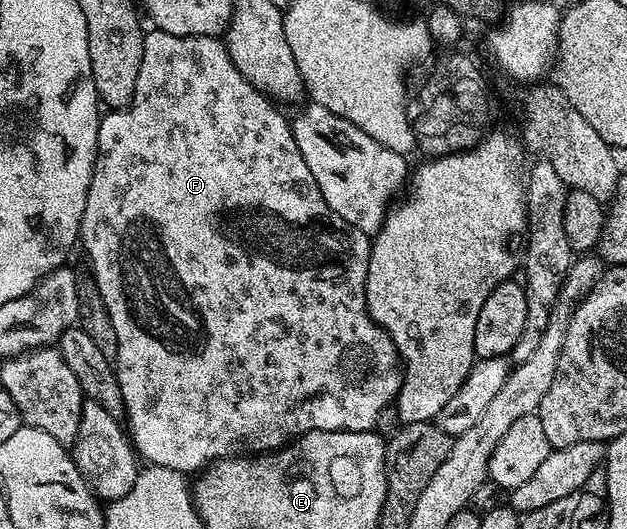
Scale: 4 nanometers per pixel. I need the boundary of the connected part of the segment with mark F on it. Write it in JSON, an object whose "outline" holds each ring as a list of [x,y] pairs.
{"outline":[[[151,28],[144,36],[144,55],[140,63],[140,75],[136,75],[136,91],[134,98],[125,109],[115,109],[107,112],[98,122],[98,154],[94,160],[92,179],[88,183],[88,199],[84,203],[82,226],[78,228],[80,245],[86,248],[86,257],[94,268],[92,278],[100,295],[103,297],[104,307],[108,317],[116,329],[116,338],[119,339],[119,355],[116,364],[120,391],[123,392],[125,405],[125,420],[128,424],[128,436],[136,450],[137,456],[143,462],[160,467],[172,467],[176,471],[187,475],[201,471],[207,464],[220,457],[237,457],[239,455],[257,455],[281,449],[290,444],[295,437],[312,431],[371,431],[379,424],[382,412],[395,404],[398,392],[402,386],[403,366],[400,364],[397,347],[392,343],[390,334],[382,329],[370,317],[366,309],[366,276],[368,275],[368,259],[370,258],[371,238],[362,229],[355,229],[344,219],[340,219],[324,203],[320,187],[308,171],[308,163],[304,163],[304,155],[300,155],[300,147],[296,147],[296,139],[291,122],[278,109],[271,98],[261,89],[244,79],[240,71],[232,63],[225,44],[216,37],[181,37],[168,35],[168,31]]]}

